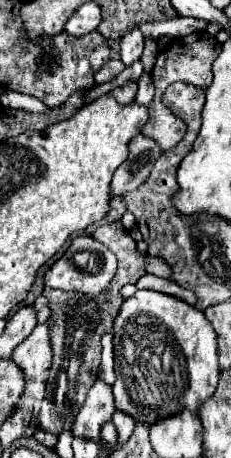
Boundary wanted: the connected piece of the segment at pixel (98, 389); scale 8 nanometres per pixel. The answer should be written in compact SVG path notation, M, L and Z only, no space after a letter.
M97 380L75 416L75 422L71 426L73 436L85 440L99 440L99 428L103 426L103 422L111 420L113 412L115 406L111 406L111 386L103 380Z

